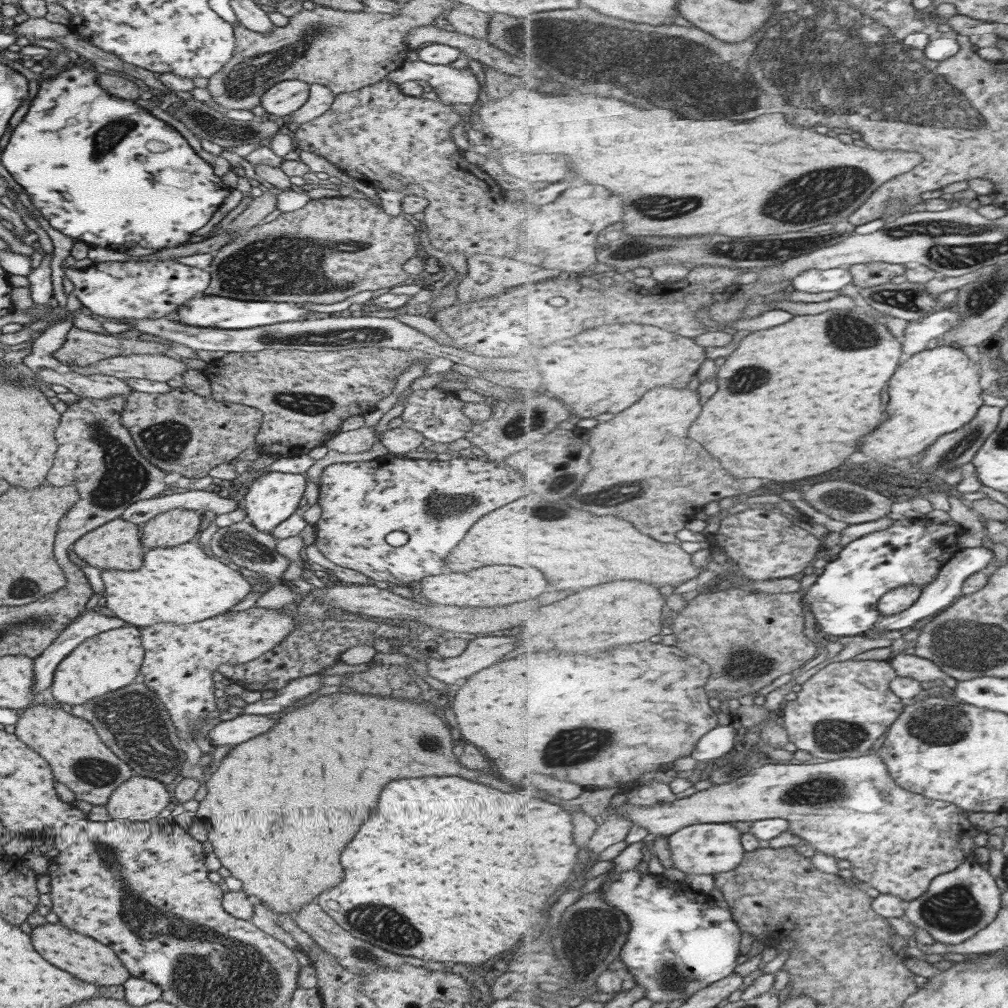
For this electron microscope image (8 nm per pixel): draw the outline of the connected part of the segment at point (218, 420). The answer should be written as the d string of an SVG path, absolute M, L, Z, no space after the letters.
M183 386L155 394L131 390L124 401L120 422L128 430L133 445L141 456L165 473L177 472L187 478L203 478L217 465L233 462L239 452L253 447L254 433L258 431L261 420L259 410L250 406L199 396Z

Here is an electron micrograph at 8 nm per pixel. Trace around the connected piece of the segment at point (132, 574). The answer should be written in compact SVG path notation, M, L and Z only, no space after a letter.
M191 541L167 548L145 549L141 566L137 570L101 569L100 579L103 583L105 608L111 610L115 618L121 618L123 622L139 628L151 626L157 622L189 624L221 615L225 610L243 600L243 597L249 594L251 585L247 574L233 570L225 563L205 555L199 543Z

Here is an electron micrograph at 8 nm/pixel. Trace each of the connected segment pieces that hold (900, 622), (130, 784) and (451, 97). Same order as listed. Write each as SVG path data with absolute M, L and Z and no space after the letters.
M973 547L962 549L944 566L943 569L941 569L935 582L932 582L929 586L925 587L922 592L922 596L916 600L916 603L911 606L911 608L908 608L899 614L881 616L881 619L874 625L875 629L872 628L871 630L868 630L868 632L865 632L864 637L873 640L881 638L879 635L881 632L885 632L885 630L900 631L901 629L909 629L909 626L917 624L917 622L919 622L919 620L923 620L923 618L930 618L930 616L935 617L936 615L939 615L963 595L962 590L964 582L970 578L970 576L987 569L995 562L995 552L987 548Z
M134 775L111 792L105 807L112 819L143 822L154 819L171 801L163 783Z
M419 60L404 61L384 78L397 85L408 80L425 80L444 105L477 103L479 83L467 67L455 69L450 65L427 64Z

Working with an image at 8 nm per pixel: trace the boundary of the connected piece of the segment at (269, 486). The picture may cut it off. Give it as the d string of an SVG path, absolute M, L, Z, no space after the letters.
M267 471L255 478L246 488L241 505L246 512L246 520L257 530L270 534L280 522L283 522L290 514L295 512L297 503L305 490L305 476L303 474L291 474L286 472Z

